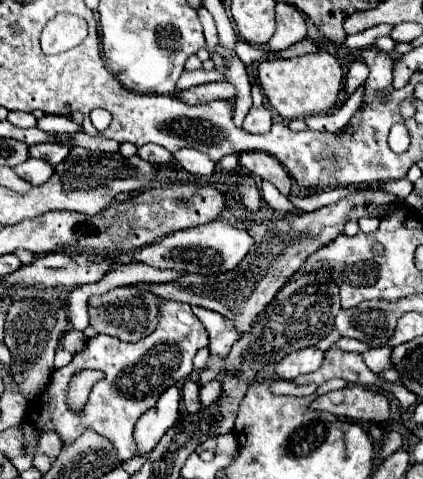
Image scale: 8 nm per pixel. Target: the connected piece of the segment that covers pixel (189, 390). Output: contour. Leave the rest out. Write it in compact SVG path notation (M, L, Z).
M187 379L181 387L181 395L183 395L183 403L187 407L189 413L197 413L201 411L201 403L199 403L199 385L191 379Z

